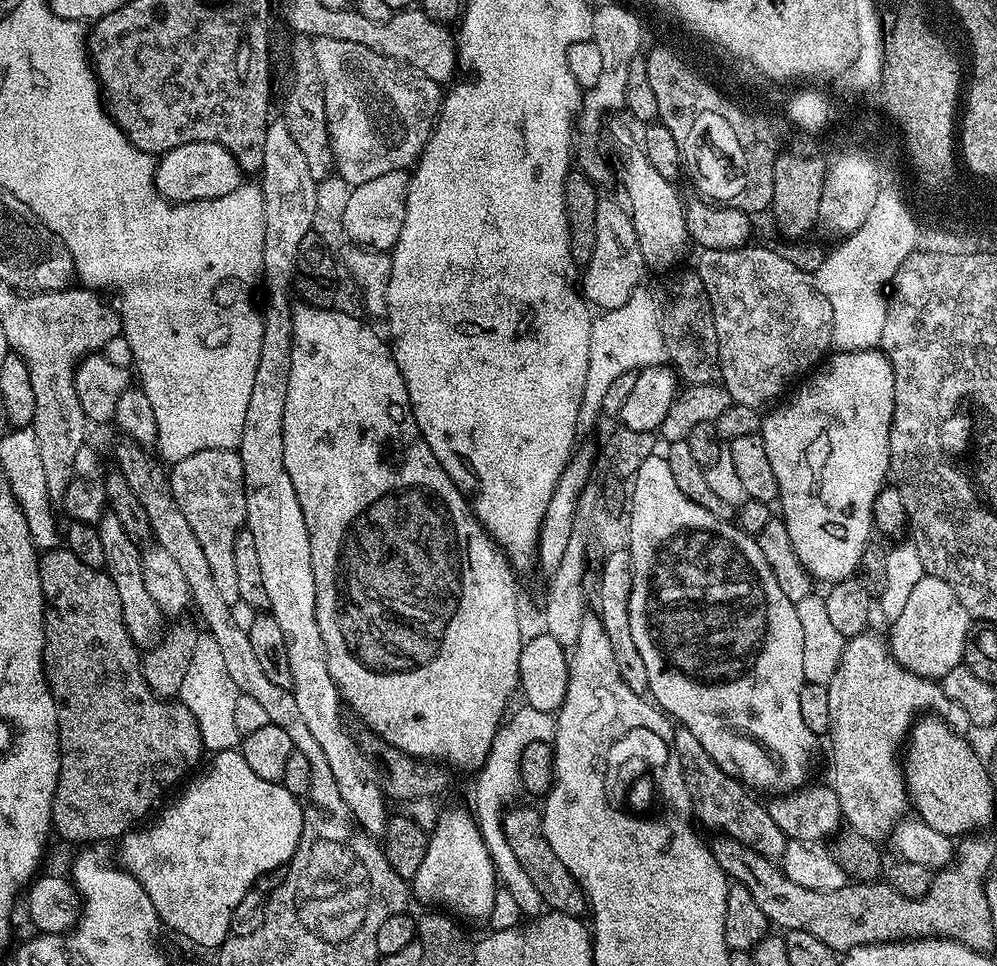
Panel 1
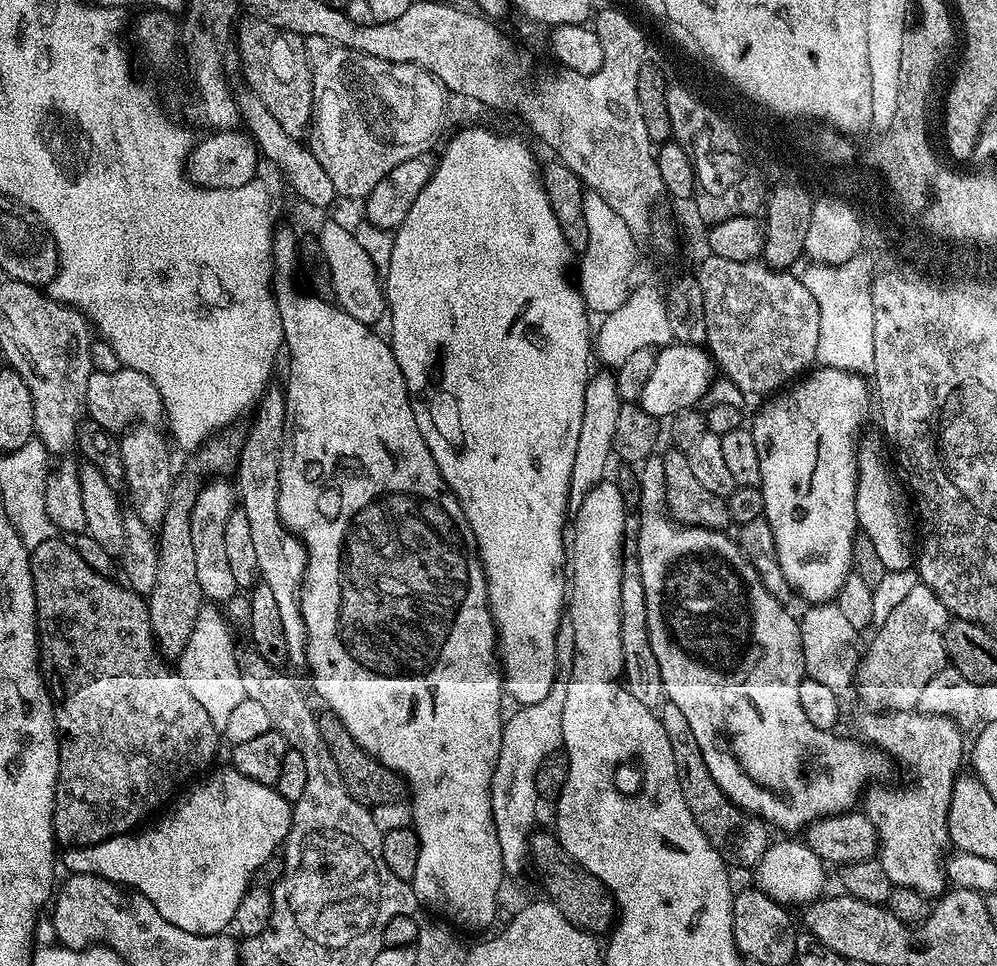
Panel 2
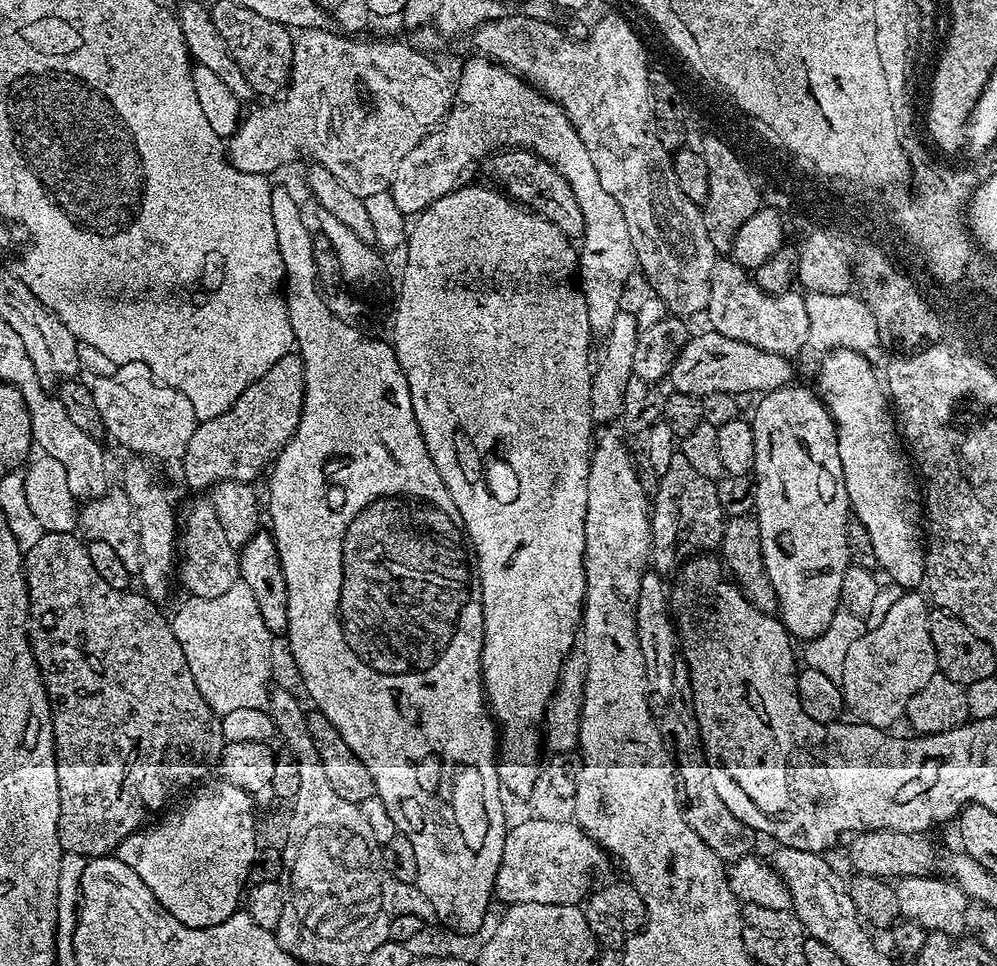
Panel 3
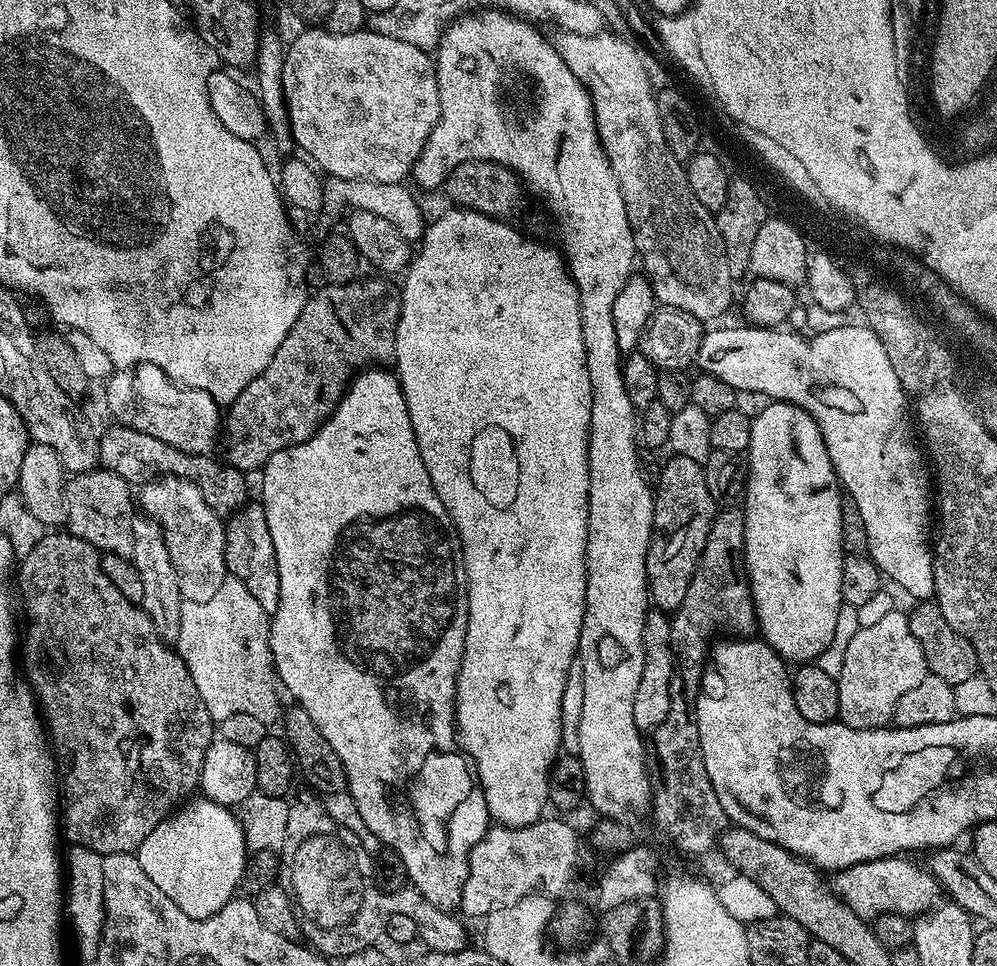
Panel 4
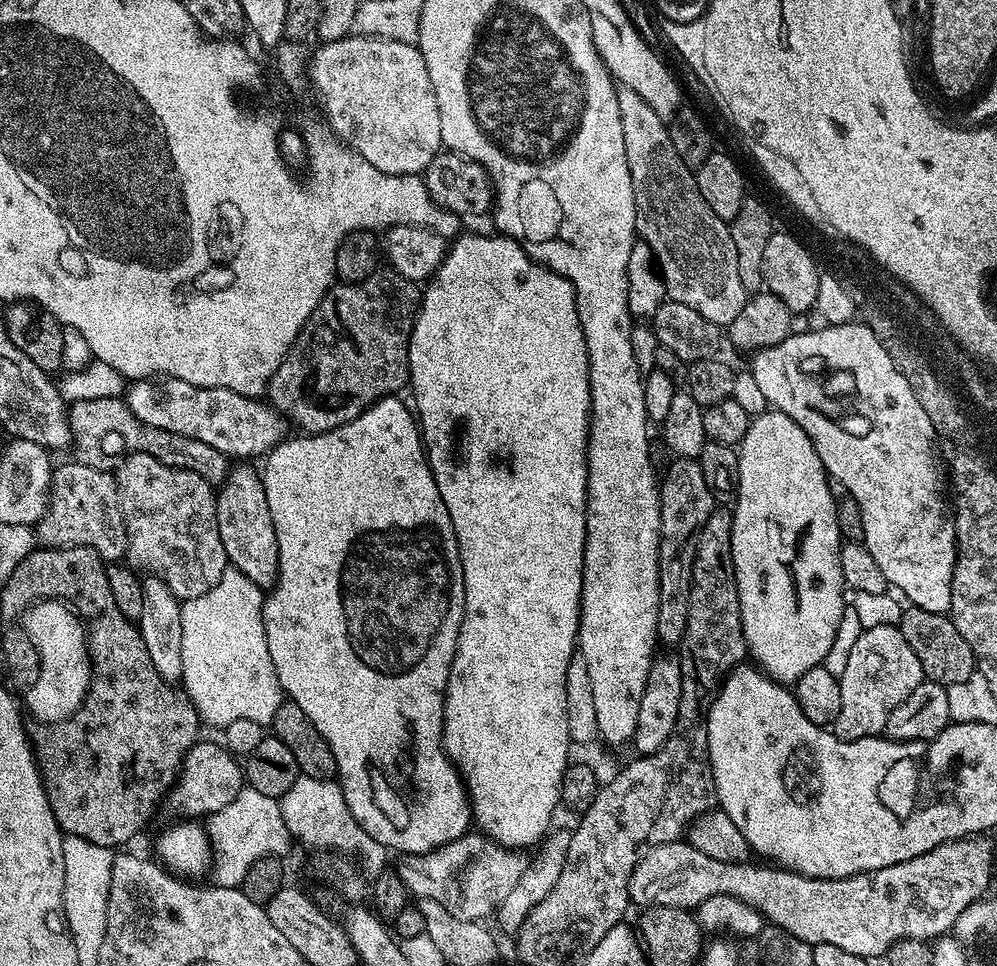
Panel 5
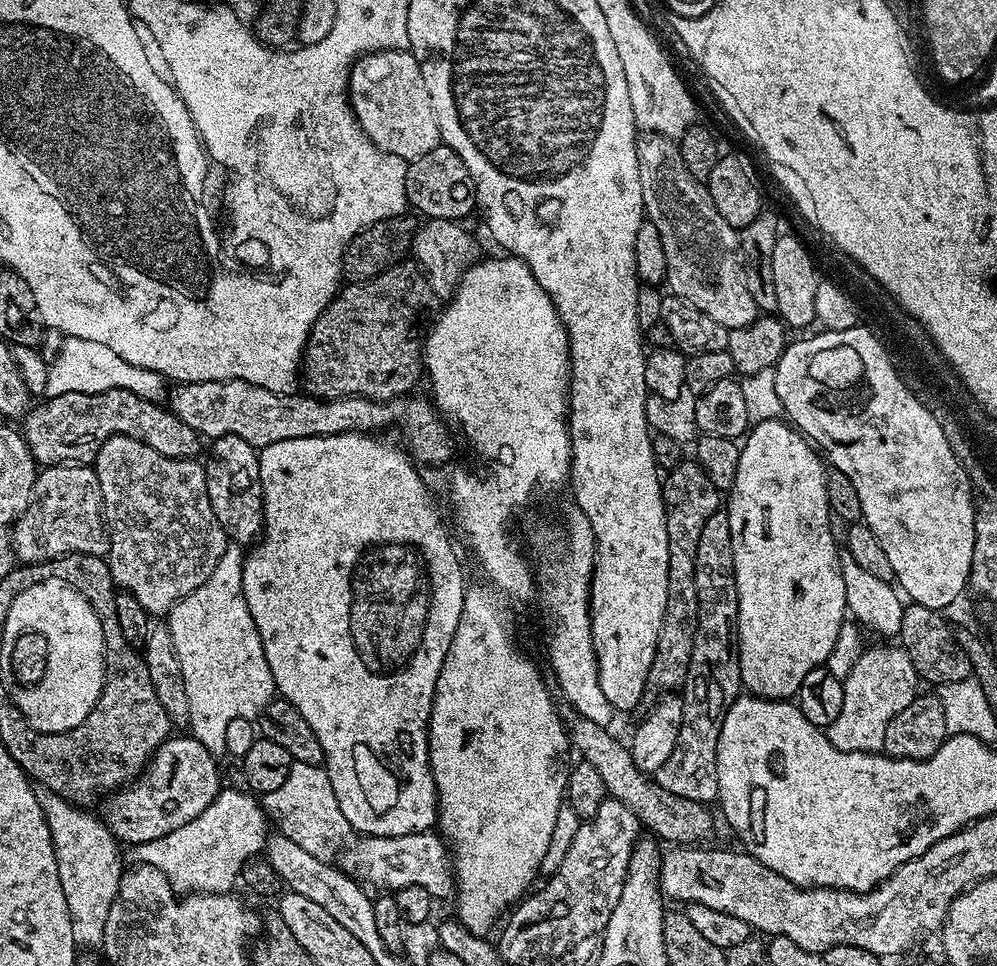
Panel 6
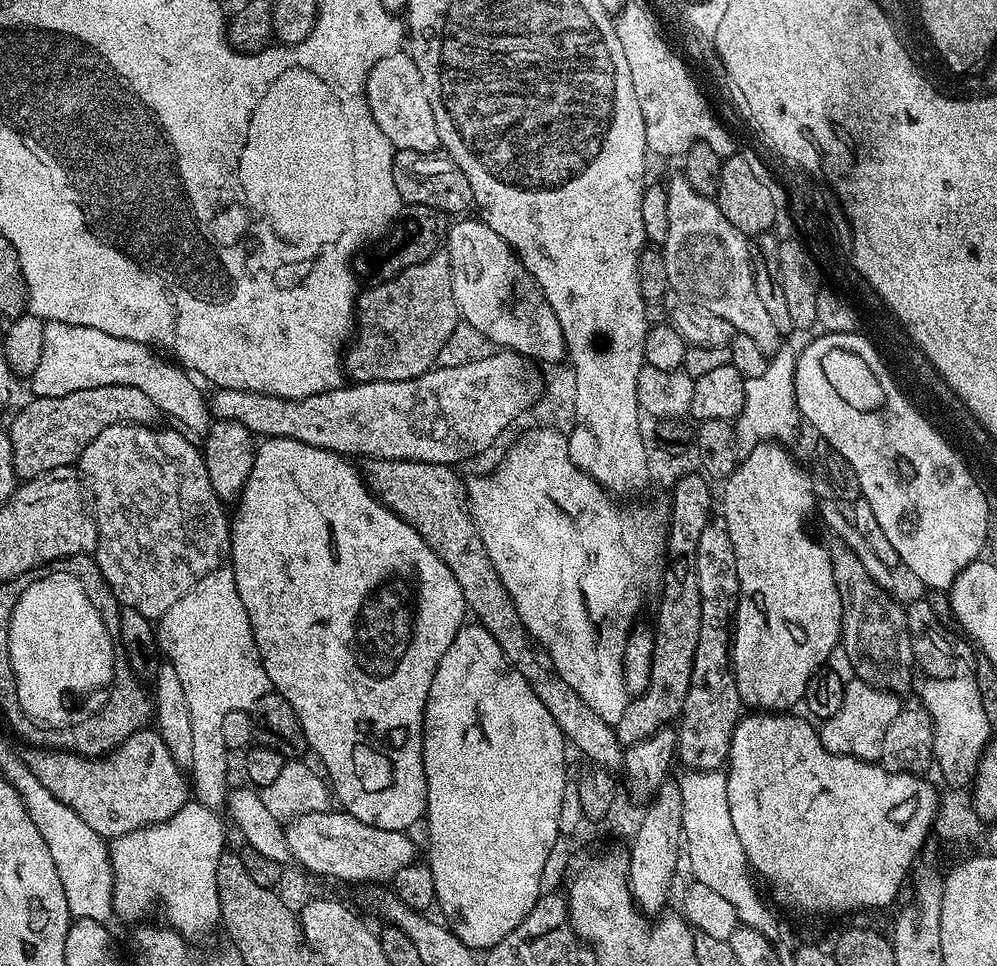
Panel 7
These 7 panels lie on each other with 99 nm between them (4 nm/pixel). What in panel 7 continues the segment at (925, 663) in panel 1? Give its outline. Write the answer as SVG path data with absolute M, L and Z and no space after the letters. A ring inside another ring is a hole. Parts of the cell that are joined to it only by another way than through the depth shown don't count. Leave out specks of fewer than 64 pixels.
M854 679L844 686L842 706L834 718L819 725L820 741L826 750L843 756L857 756L859 760L879 761L882 754L882 737L886 726L898 718L902 707L901 697L884 688L875 688L864 680Z

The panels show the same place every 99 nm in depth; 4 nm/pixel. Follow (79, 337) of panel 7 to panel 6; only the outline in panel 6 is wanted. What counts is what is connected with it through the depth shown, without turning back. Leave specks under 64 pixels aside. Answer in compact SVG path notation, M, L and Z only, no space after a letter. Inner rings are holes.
M67 337L55 349L50 361L52 365L49 366L48 377L44 380L43 394L48 398L75 392L98 394L115 388L130 390L142 398L157 402L163 401L163 396L164 399L166 396L164 377L149 368L132 366L130 362L126 362L126 358L122 358L122 354L114 354L114 350L110 350L110 346L102 346L102 342L90 342L90 338Z

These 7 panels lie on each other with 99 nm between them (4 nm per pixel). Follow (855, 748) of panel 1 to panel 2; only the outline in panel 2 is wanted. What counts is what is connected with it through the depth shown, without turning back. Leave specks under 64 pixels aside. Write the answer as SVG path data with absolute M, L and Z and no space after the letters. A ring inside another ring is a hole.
M919 710L885 711L883 714L868 715L872 716L864 716L860 720L860 732L865 736L861 737L871 747L883 753L885 757L891 758L893 756L912 775L912 781L902 785L901 788L869 787L863 793L862 811L876 831L880 865L882 870L886 870L886 878L893 886L909 888L925 898L939 897L946 888L942 857L945 855L944 847L947 849L950 844L948 839L948 807L952 797L952 782L961 771L960 759L963 756L965 759L966 756L965 733L950 718L935 716Z

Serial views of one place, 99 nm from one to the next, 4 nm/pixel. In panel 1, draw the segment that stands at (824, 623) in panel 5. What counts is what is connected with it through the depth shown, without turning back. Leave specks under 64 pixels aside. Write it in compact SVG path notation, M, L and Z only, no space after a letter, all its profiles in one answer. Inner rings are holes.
M875 347L858 349L856 352L836 350L804 382L792 397L789 395L780 402L785 404L777 403L771 409L773 412L761 419L758 435L766 446L766 458L770 458L774 478L778 478L778 505L784 511L782 519L786 530L790 530L790 540L798 560L812 575L813 581L850 580L857 575L862 550L874 536L872 503L884 491L890 476L888 455L893 414L892 364Z

